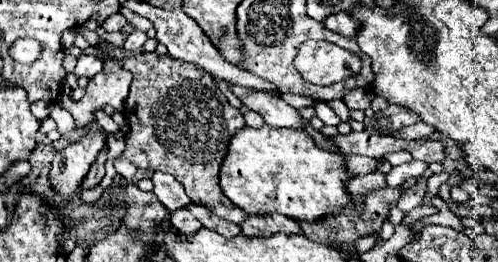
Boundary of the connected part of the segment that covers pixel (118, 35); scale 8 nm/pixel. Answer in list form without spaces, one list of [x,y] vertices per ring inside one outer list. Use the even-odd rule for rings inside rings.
[[[98,27],[96,33],[105,43],[111,44],[114,47],[123,48],[125,38],[122,32],[108,33],[102,27]]]

